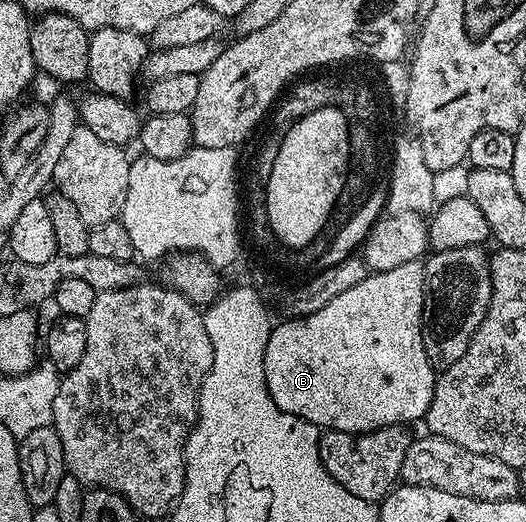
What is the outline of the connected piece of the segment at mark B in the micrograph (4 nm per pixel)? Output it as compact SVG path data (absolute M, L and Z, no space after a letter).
M420 260L411 263L403 263L403 267L391 267L391 271L382 273L370 272L363 283L355 283L355 287L347 287L343 295L335 295L327 307L319 307L306 317L290 316L289 321L282 325L274 324L269 330L267 347L265 348L265 382L267 391L275 403L284 407L288 412L297 414L298 417L307 419L313 425L325 431L335 433L370 433L372 429L382 429L388 425L405 425L409 421L420 422L425 412L429 410L429 404L433 398L433 388L437 386L438 374L435 366L429 361L429 356L423 343L423 307L425 306L425 267Z

